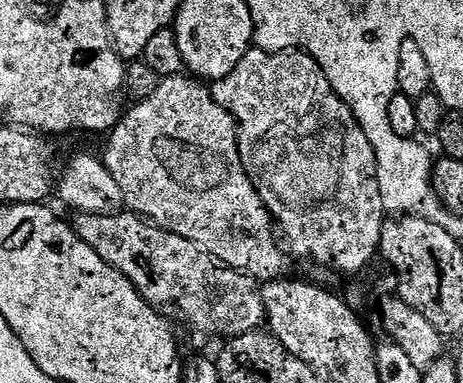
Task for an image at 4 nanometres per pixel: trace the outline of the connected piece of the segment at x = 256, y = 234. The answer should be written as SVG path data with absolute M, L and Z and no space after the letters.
M189 74L167 76L162 79L161 84L155 90L155 94L151 94L151 98L138 100L132 107L130 112L128 109L122 115L121 121L115 125L113 131L108 133L109 145L106 146L105 153L103 153L107 170L111 170L111 178L115 178L115 182L119 182L119 190L123 190L125 208L171 234L179 234L183 238L195 242L214 260L224 264L226 268L234 268L235 271L243 272L258 282L268 282L284 277L286 275L285 256L287 257L287 252L275 235L275 221L269 213L257 185L253 183L252 178L245 171L245 164L241 160L241 146L237 142L237 120L227 110L223 110L223 106L219 106L219 102L215 102L212 91L200 79Z

